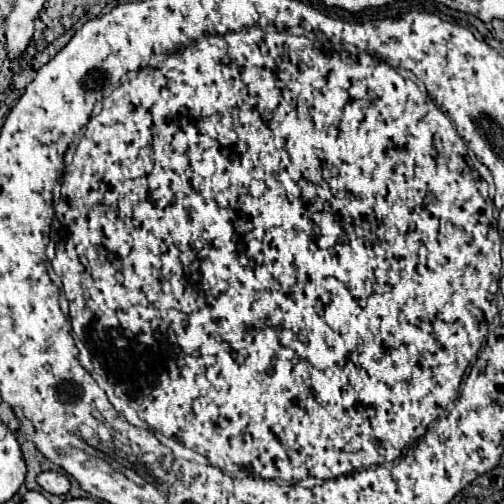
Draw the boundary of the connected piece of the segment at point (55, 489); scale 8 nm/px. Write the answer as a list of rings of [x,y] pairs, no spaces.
[[[47,470],[47,472],[41,472],[37,476],[37,482],[43,490],[51,492],[51,494],[57,494],[57,496],[63,496],[69,492],[69,478],[61,472],[53,472],[53,470]]]

